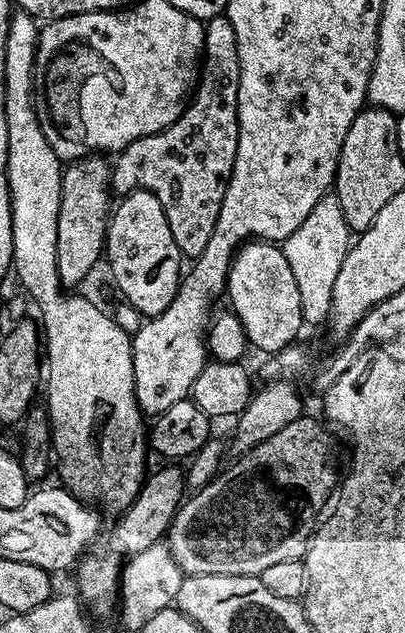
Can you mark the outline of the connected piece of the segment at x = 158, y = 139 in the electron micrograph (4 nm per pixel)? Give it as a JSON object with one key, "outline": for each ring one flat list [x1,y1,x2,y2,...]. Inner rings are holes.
{"outline":[[226,16,209,18,204,22,204,57,200,68,199,83,189,101,184,115,162,132,142,136,115,155,111,163,111,189,123,196,131,190,149,190,162,204,170,232,185,259,202,256,206,243,218,224,218,212,226,196,228,181,234,168,234,156,238,152,238,40,234,36,234,24]]}

